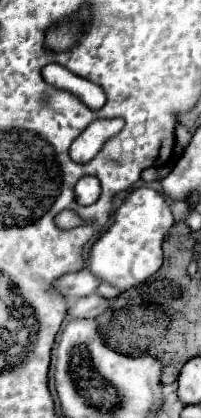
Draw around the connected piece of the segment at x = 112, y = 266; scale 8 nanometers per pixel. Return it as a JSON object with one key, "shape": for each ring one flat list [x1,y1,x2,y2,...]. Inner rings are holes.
{"shape":[[150,187,131,190,126,201,116,209,108,231,102,233,102,237,94,243,88,259,88,269,124,291,144,283,162,267,162,243,172,225,174,217,160,193]]}

